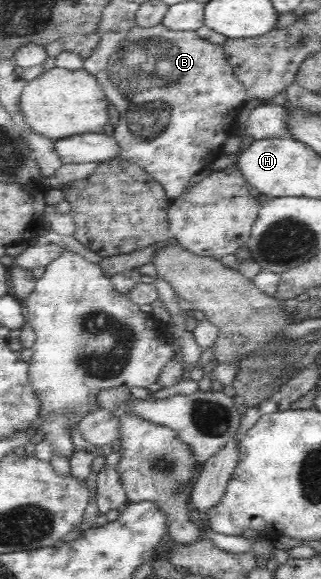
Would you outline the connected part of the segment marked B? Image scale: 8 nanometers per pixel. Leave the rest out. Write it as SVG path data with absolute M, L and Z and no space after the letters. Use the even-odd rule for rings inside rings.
M163 22L154 27L102 32L94 54L84 62L84 70L98 80L108 102L120 114L113 133L121 148L117 158L135 162L151 174L162 184L170 200L179 198L188 180L218 158L224 142L234 133L239 111L248 101L244 87L226 61L222 45L200 38L197 31L166 28Z

